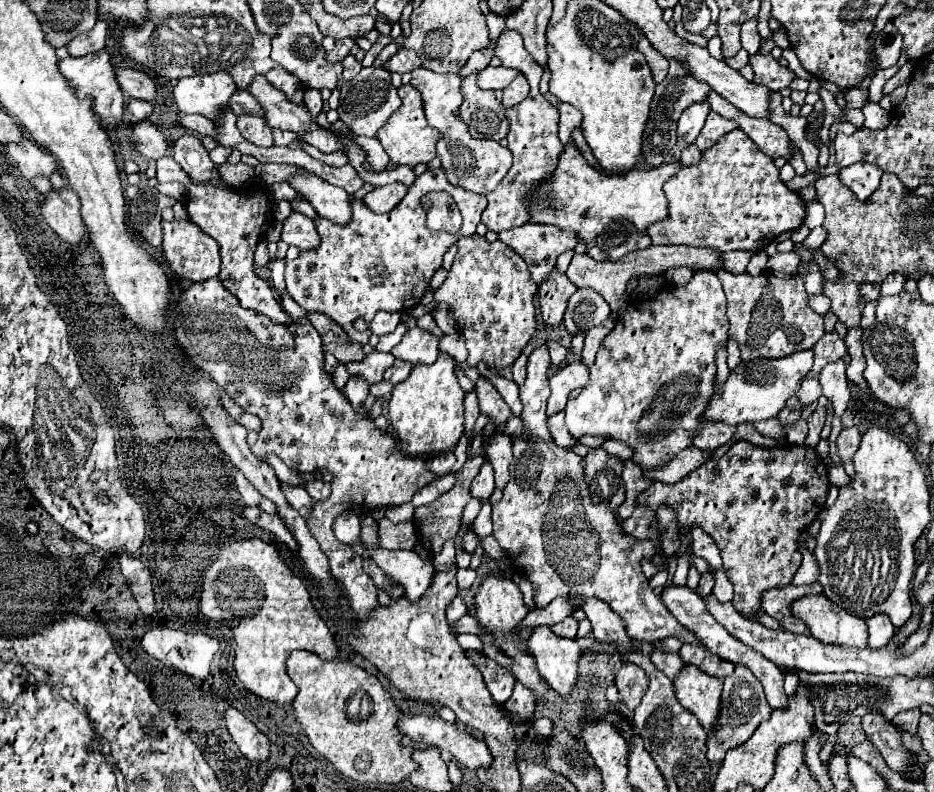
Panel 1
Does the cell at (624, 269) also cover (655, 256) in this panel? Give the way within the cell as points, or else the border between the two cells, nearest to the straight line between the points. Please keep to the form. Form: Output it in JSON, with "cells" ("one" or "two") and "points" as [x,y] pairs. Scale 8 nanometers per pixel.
{"cells":"one","points":[[640,261]]}

